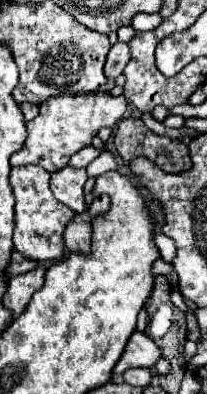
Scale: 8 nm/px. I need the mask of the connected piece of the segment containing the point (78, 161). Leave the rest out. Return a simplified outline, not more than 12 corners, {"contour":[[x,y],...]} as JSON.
{"contour":[[82,148],[68,166],[88,166],[104,148]]}

